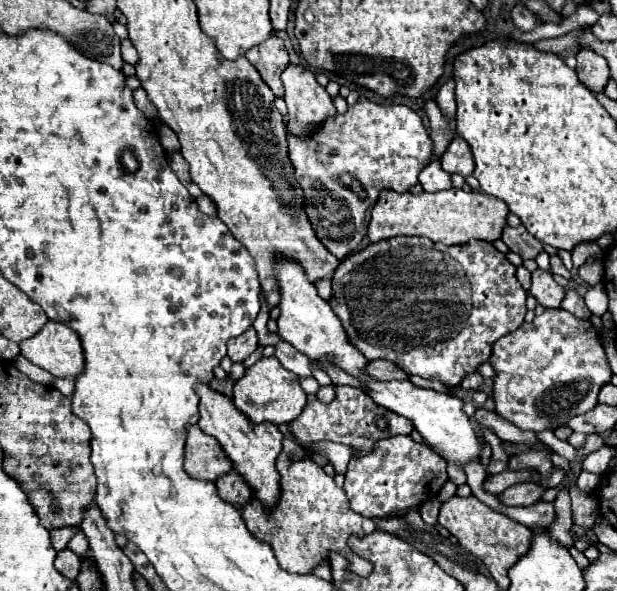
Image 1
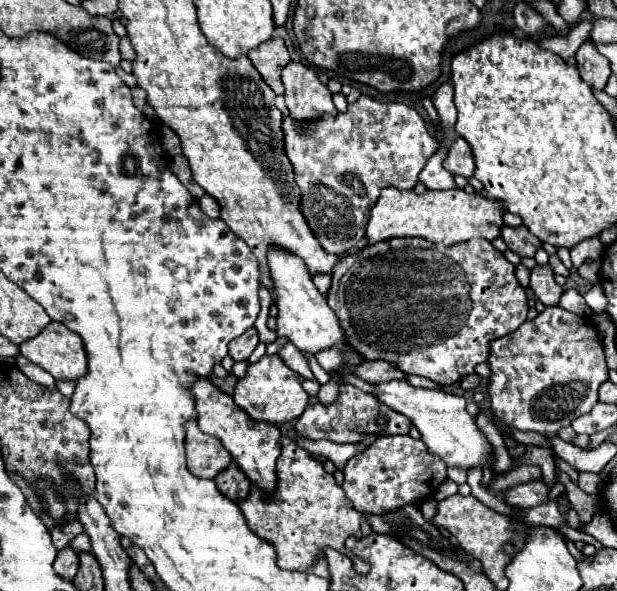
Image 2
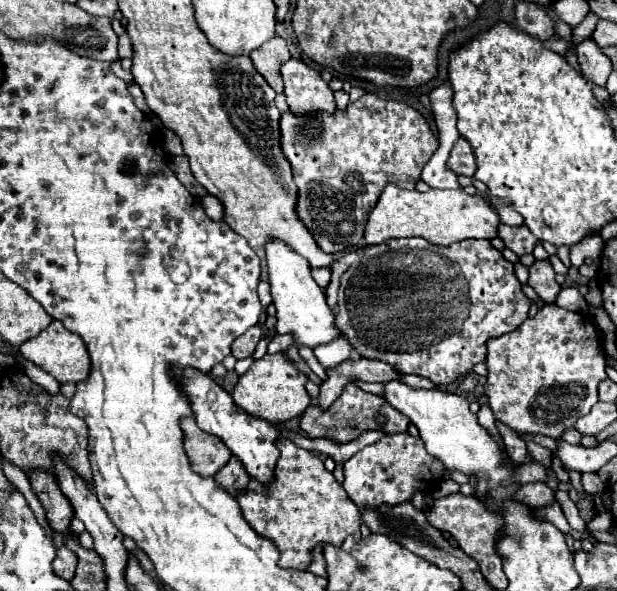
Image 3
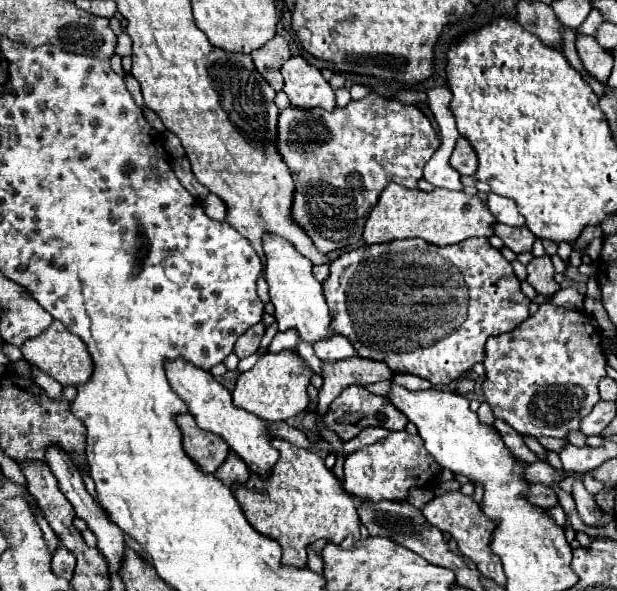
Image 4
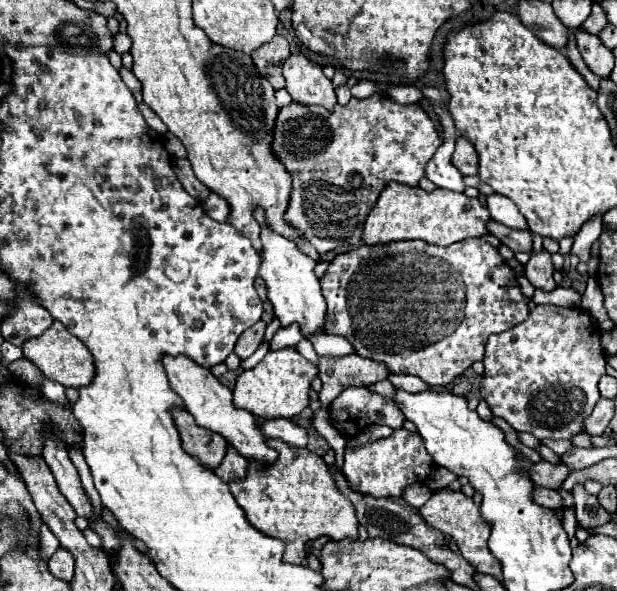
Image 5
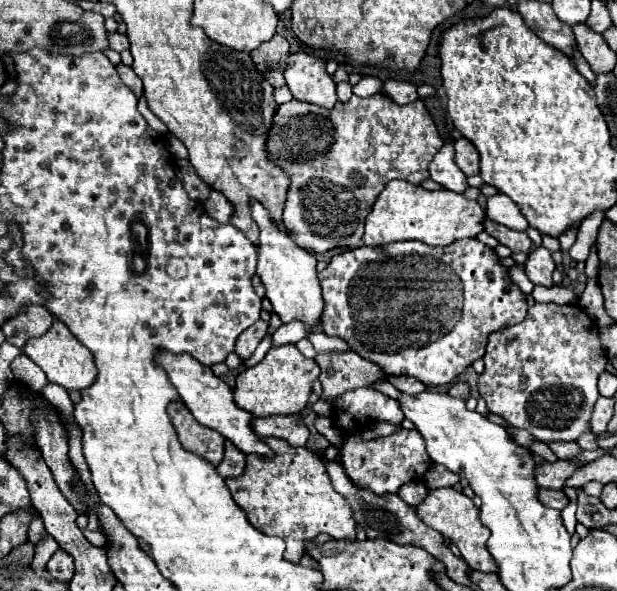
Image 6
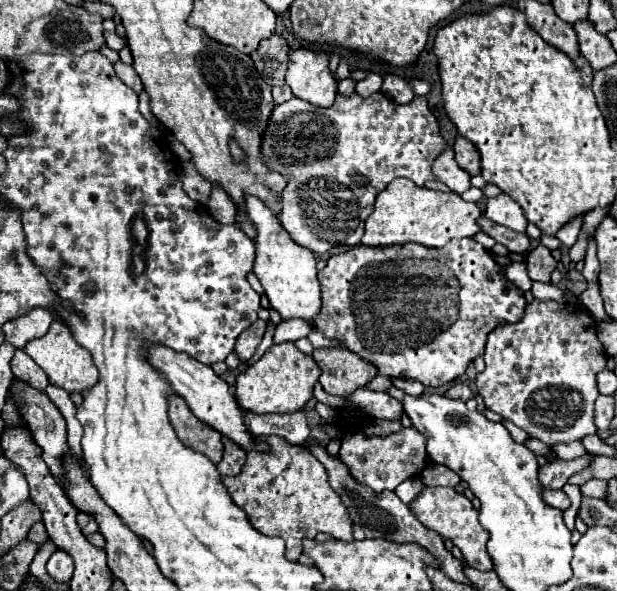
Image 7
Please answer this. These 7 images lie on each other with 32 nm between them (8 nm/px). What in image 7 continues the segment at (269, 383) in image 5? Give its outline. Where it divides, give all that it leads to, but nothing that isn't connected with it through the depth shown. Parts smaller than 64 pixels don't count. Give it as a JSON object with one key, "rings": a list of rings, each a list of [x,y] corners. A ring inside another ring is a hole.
{"rings":[[[292,342],[274,344],[256,364],[238,374],[236,402],[254,414],[292,414],[306,406],[318,376],[320,368],[312,356],[302,354]]]}

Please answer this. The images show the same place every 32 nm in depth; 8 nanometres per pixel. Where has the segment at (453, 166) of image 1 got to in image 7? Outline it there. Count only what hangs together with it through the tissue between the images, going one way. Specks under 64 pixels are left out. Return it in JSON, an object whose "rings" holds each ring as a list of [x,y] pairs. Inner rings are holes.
{"rings":[[[458,136],[454,142],[454,152],[456,152],[456,162],[462,170],[466,170],[472,176],[480,172],[480,152],[470,140]]]}

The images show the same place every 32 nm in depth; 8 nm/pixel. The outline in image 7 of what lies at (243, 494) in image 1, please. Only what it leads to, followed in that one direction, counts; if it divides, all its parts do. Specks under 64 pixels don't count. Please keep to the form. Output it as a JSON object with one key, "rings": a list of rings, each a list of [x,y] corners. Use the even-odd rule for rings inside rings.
{"rings":[[[224,438],[224,458],[216,466],[218,472],[222,476],[236,476],[242,470],[244,462],[246,462],[246,452],[240,450],[240,446],[236,446],[232,440]]]}

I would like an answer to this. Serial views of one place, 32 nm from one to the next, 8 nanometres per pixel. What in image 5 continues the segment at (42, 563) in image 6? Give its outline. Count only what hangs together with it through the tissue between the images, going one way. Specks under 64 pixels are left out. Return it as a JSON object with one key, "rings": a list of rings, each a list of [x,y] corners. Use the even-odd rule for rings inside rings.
{"rings":[[[42,522],[40,529],[40,537],[42,542],[40,545],[40,553],[42,554],[42,558],[48,561],[52,554],[60,547],[60,543],[58,539],[53,535],[53,533],[49,530],[45,522]]]}

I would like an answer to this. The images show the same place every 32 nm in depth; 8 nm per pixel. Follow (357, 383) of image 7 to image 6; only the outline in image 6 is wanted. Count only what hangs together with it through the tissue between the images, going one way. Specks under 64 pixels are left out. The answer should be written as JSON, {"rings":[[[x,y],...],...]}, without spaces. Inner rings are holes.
{"rings":[[[356,352],[318,354],[316,364],[322,370],[320,382],[322,382],[322,396],[326,400],[338,398],[346,390],[354,390],[360,386],[372,386],[376,380],[386,376],[378,364],[368,362]]]}

